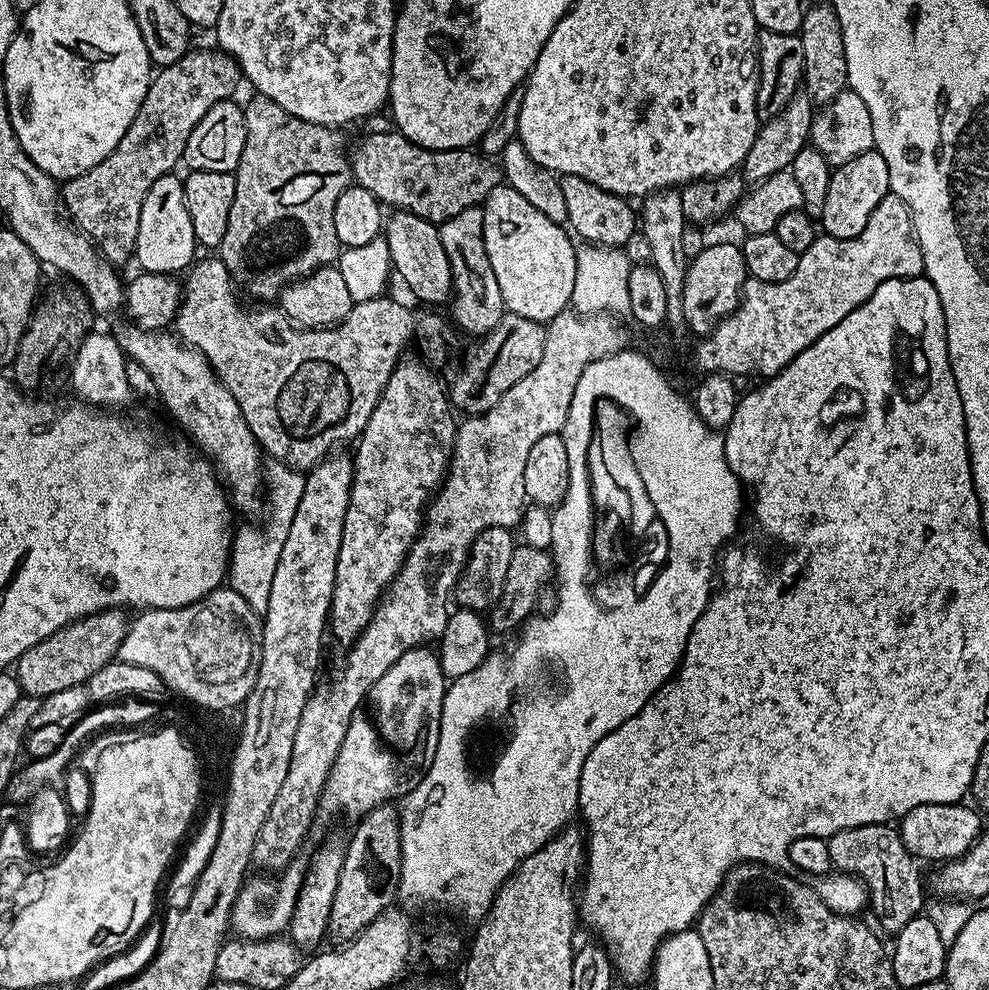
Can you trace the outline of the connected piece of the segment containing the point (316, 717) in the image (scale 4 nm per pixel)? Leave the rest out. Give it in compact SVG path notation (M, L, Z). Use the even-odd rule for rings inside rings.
M575 310L559 312L553 320L549 320L544 333L546 346L542 350L542 359L526 378L521 378L490 410L481 416L468 416L456 429L456 441L452 443L452 459L448 461L448 471L444 483L433 495L425 513L420 535L412 543L408 558L400 567L400 572L388 585L379 604L376 605L370 622L360 631L360 635L352 641L347 649L348 657L344 660L344 668L333 674L332 680L321 679L308 696L306 706L302 706L302 718L298 718L298 730L294 730L294 750L290 754L290 770L286 770L286 778L278 789L278 798L274 798L274 806L270 806L270 814L266 814L266 822L262 822L262 830L258 830L258 842L254 842L252 864L260 868L276 868L283 870L293 863L296 851L308 832L312 822L312 814L316 814L320 801L320 791L332 769L332 762L346 736L346 730L354 718L356 711L365 703L368 691L410 650L439 641L446 630L446 622L450 615L448 600L453 599L456 583L468 563L468 552L472 548L474 538L482 530L490 526L502 526L515 529L520 520L520 511L526 505L524 495L524 475L526 474L526 458L530 454L534 442L542 438L542 434L563 433L566 414L570 414L570 402L574 402L574 386L578 386L578 378L582 370L590 362L600 360L603 356L612 356L616 352L625 351L629 347L628 332L620 325L616 316L607 316L603 310L591 314L581 314Z

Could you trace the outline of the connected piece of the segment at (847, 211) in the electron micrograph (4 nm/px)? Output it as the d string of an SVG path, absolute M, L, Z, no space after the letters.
M873 150L858 154L858 158L850 158L850 162L839 165L830 178L826 206L822 206L822 214L818 218L823 231L839 240L862 234L862 230L866 230L866 222L870 222L870 214L874 214L874 206L878 206L889 192L886 158L882 158L882 154Z

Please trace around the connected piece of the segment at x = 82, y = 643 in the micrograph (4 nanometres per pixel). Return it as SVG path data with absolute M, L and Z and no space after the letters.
M105 608L104 611L87 616L81 620L73 620L62 630L50 634L38 646L30 646L23 652L14 665L16 681L20 683L21 693L25 696L43 698L50 694L58 694L58 690L70 690L70 686L87 685L88 679L102 666L116 659L118 646L122 646L122 638L126 638L129 617L119 608Z

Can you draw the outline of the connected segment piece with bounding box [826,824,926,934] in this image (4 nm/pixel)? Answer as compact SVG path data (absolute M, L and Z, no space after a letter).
M888 824L854 826L827 837L826 841L831 867L837 873L851 874L863 883L867 892L867 903L880 923L881 933L898 933L902 926L906 926L906 922L925 911L926 884L925 881L924 884L920 881L921 865L916 857L906 850L895 827Z

